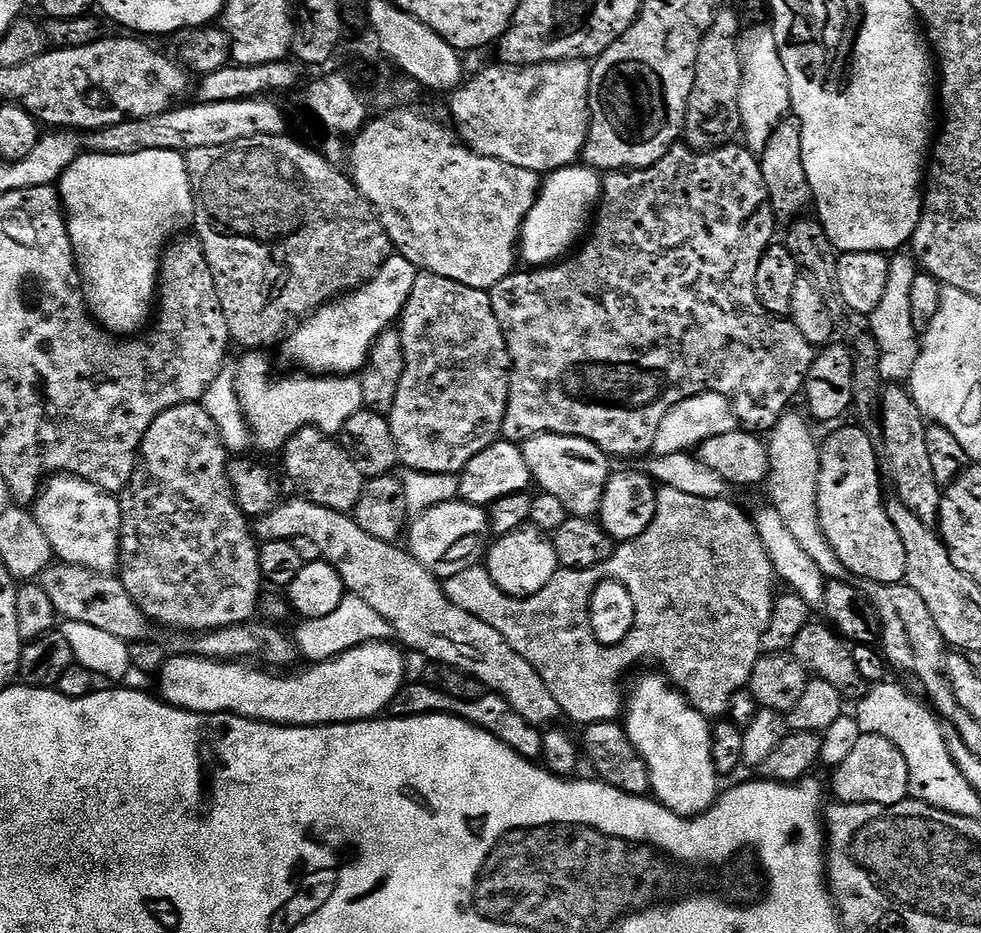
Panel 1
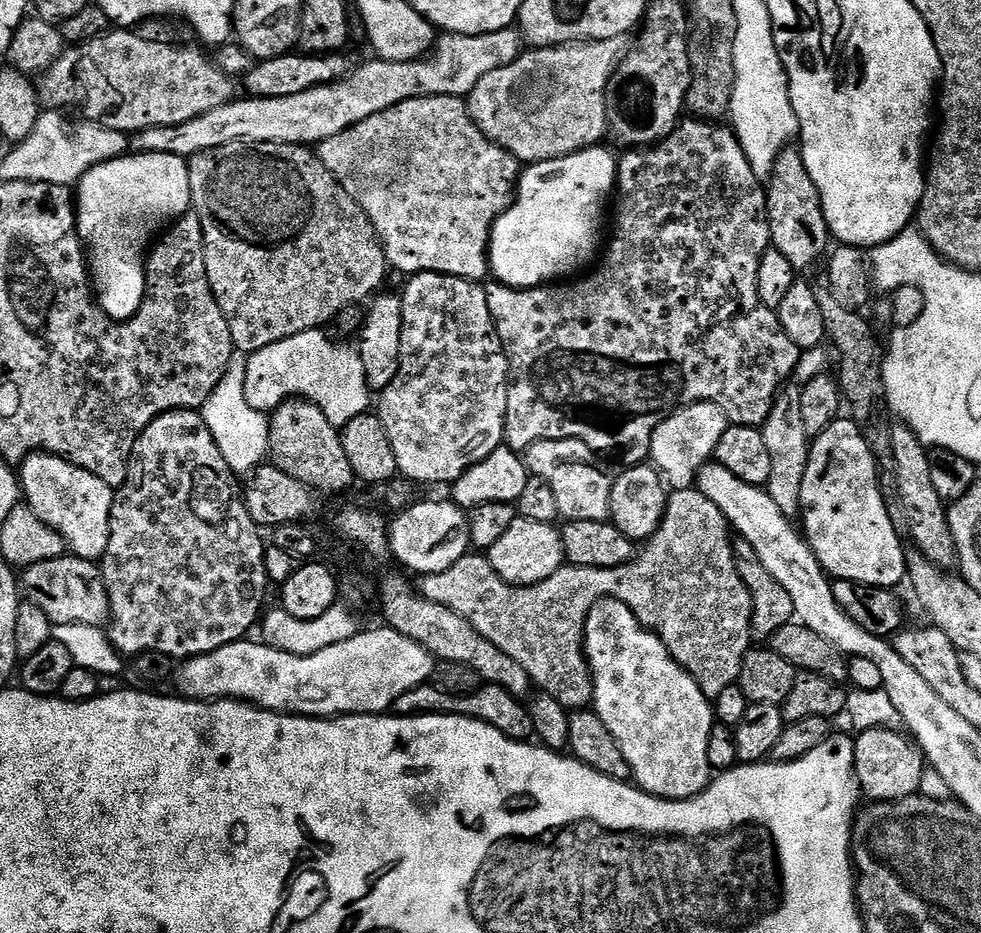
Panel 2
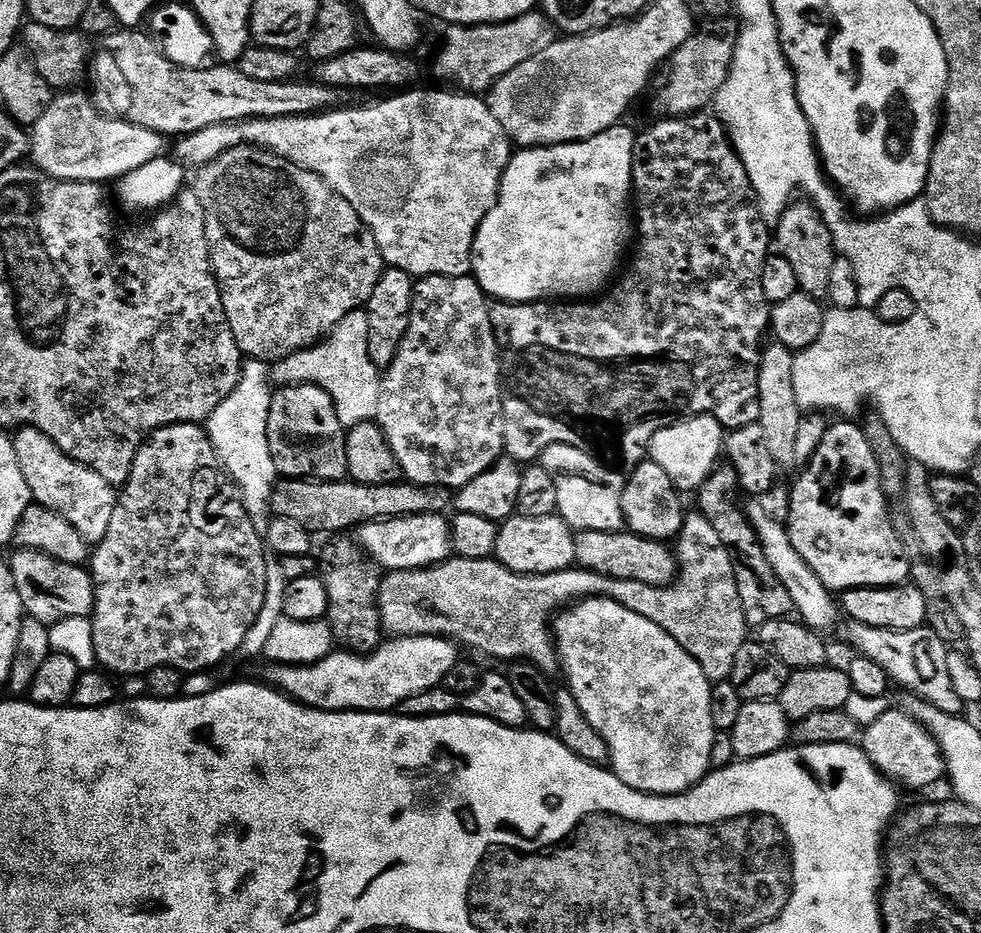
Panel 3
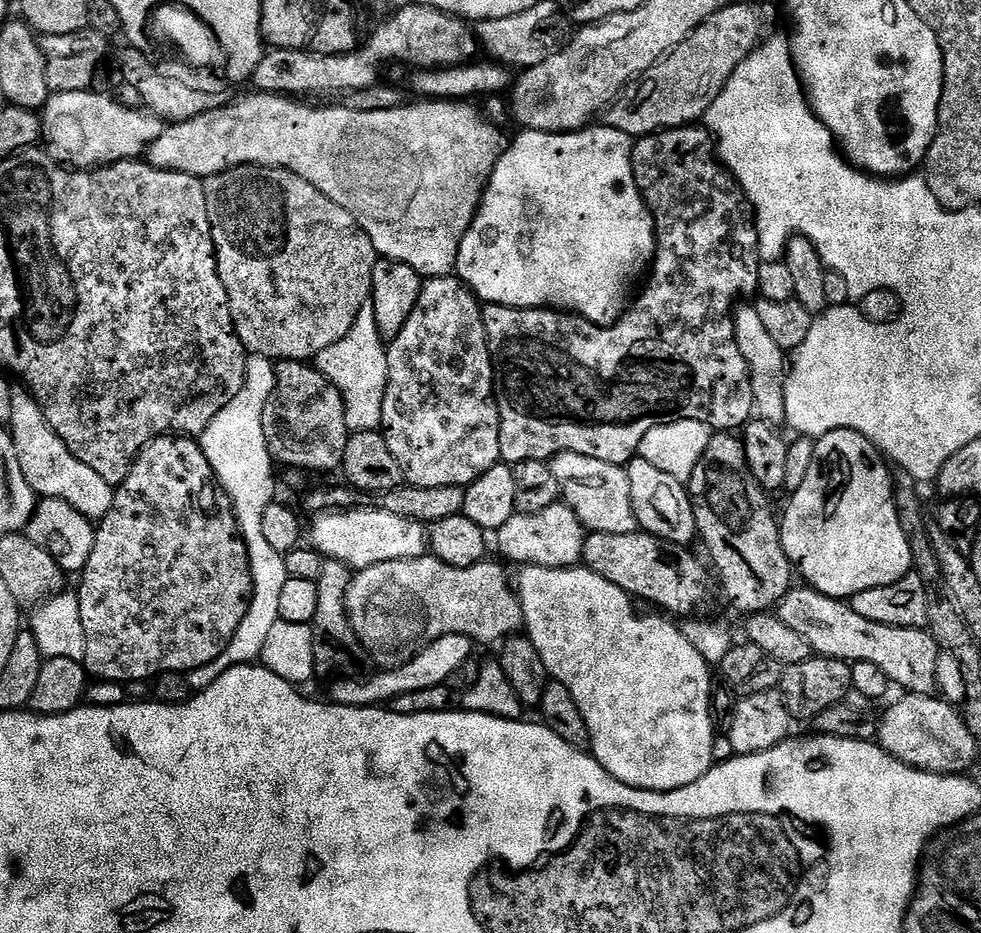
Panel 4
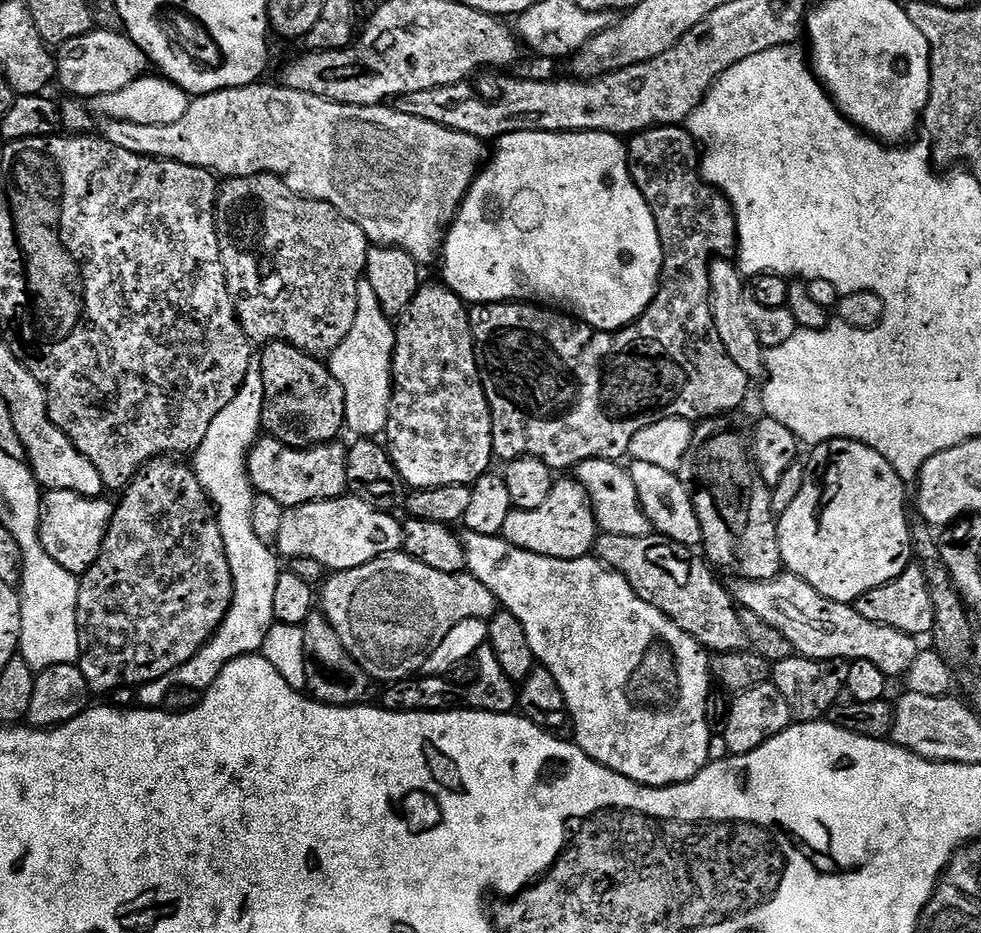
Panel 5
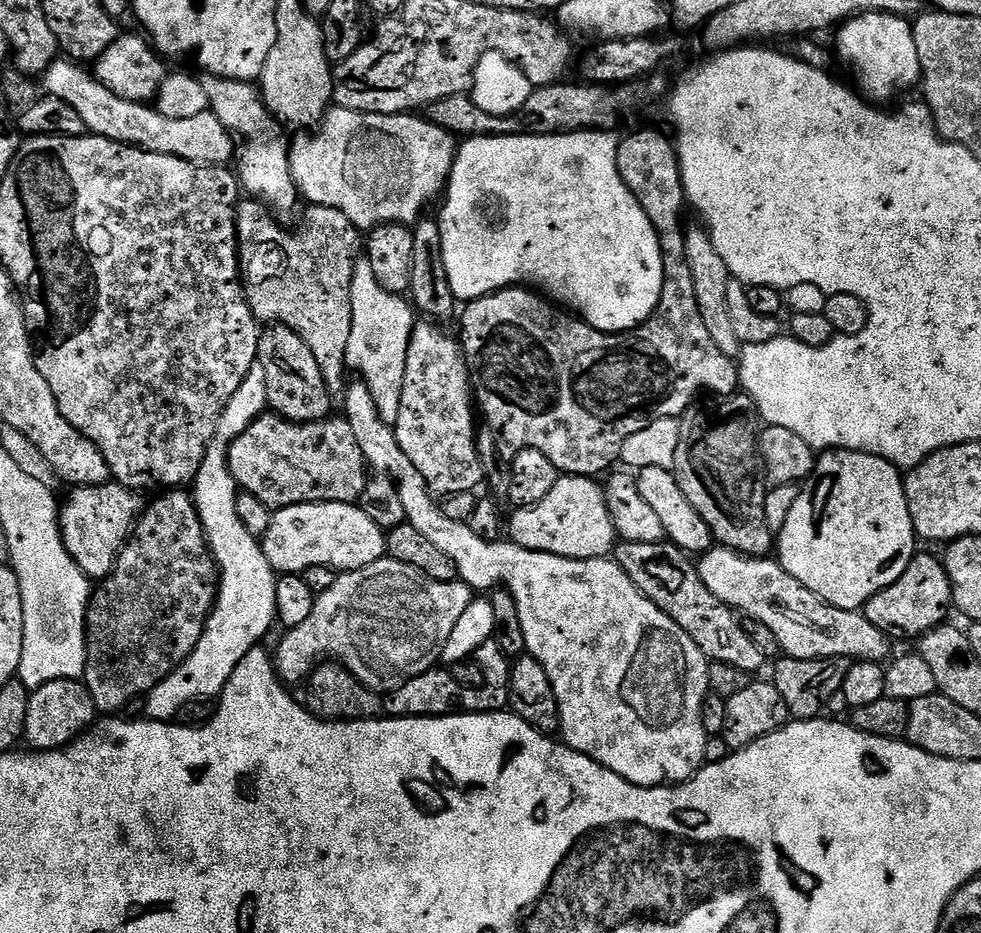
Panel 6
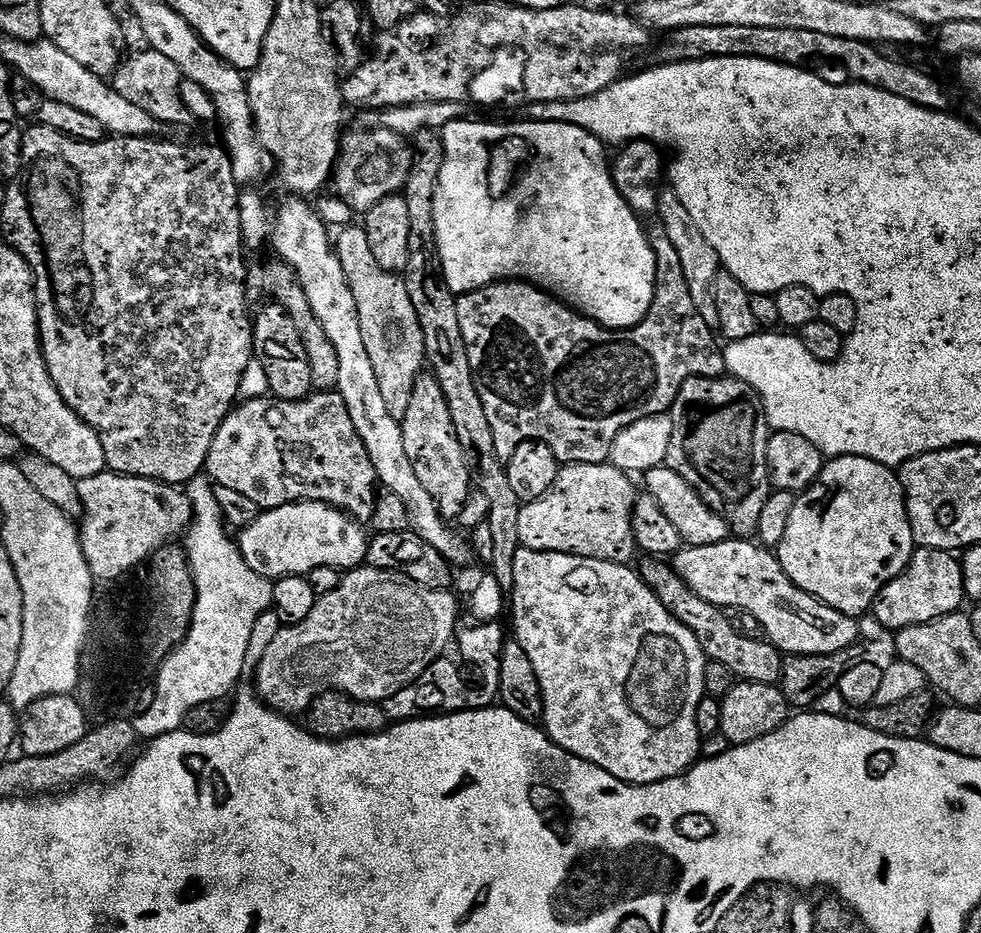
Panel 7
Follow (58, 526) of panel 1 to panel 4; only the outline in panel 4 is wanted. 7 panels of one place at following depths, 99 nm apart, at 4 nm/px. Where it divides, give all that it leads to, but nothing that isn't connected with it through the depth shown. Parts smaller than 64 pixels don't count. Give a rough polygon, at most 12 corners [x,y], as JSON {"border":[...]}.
{"border":[[12,389],[10,431],[37,497],[93,522],[113,485],[70,454],[40,403]]}

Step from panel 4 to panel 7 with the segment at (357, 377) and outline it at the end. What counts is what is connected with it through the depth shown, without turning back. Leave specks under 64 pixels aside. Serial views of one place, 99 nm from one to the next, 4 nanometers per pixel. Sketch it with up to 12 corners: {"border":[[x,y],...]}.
{"border":[[362,226],[334,247],[382,399],[401,421],[426,368],[403,279]]}

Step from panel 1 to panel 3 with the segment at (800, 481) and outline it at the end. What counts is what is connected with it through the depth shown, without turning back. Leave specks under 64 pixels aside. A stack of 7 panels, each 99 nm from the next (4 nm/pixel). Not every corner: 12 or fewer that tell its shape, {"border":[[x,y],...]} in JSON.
{"border":[[772,342],[761,351],[758,402],[766,447],[796,464],[802,409],[796,357]]}

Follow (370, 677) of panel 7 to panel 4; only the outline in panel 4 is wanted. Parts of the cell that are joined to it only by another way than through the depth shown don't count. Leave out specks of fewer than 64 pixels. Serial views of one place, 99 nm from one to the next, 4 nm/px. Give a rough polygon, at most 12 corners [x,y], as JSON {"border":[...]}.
{"border":[[498,565],[359,569],[344,608],[380,670],[524,628]]}

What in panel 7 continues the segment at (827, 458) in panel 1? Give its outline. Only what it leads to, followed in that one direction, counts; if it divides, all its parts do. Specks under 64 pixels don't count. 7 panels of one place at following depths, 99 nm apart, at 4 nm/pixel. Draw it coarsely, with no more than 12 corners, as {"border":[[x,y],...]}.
{"border":[[838,456],[778,559],[860,618],[916,547],[899,475]]}

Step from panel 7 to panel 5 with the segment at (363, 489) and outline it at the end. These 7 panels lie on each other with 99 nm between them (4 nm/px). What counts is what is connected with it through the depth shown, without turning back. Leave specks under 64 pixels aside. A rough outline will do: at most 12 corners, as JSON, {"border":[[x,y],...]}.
{"border":[[257,439],[248,477],[286,510],[348,492],[348,448]]}

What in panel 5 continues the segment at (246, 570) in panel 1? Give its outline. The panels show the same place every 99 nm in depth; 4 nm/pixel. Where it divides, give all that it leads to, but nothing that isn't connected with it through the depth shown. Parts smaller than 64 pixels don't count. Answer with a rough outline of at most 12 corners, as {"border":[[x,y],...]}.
{"border":[[157,458],[79,577],[93,693],[172,676],[234,598],[195,471]]}

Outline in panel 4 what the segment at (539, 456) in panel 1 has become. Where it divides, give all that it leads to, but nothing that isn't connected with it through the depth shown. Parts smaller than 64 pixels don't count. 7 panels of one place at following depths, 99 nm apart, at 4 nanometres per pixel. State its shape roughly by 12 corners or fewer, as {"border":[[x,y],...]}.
{"border":[[559,452],[563,503],[588,532],[637,531],[621,465]]}

